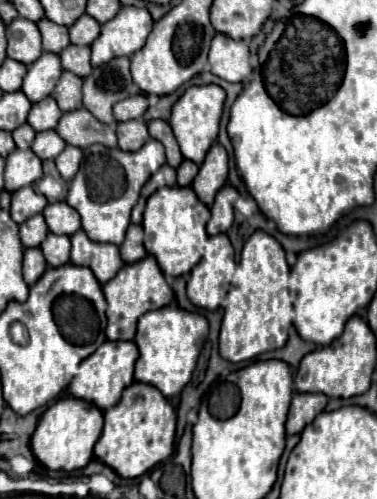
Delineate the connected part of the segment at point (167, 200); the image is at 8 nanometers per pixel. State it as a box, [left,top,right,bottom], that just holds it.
[144,187,210,277]

